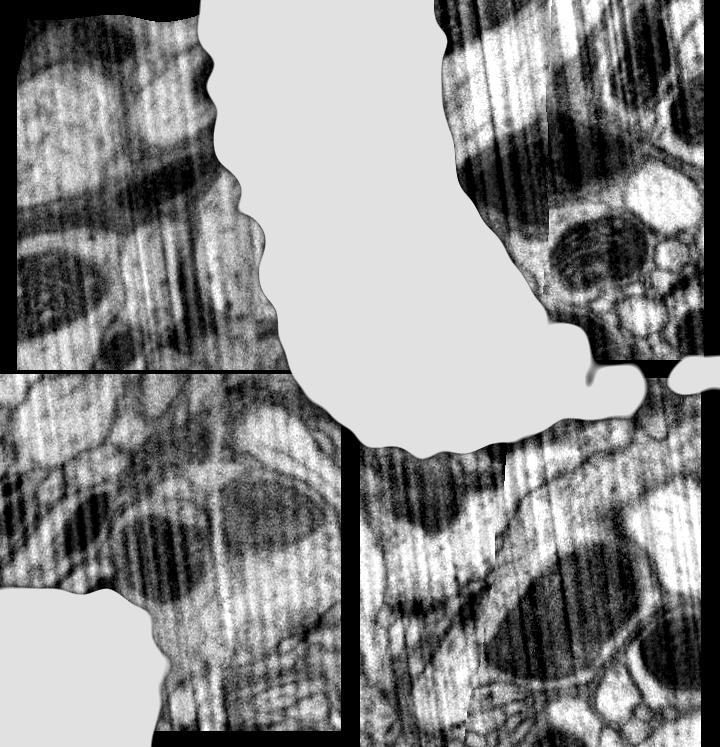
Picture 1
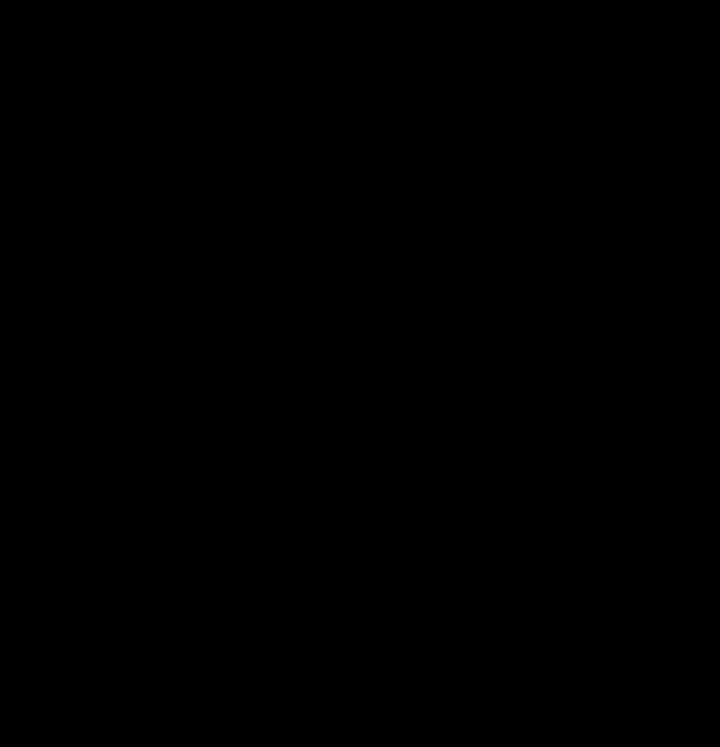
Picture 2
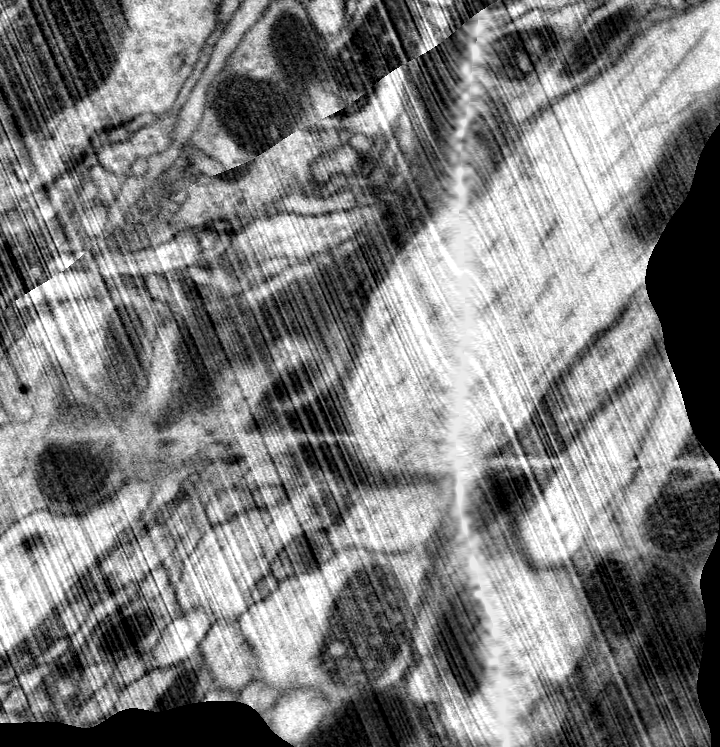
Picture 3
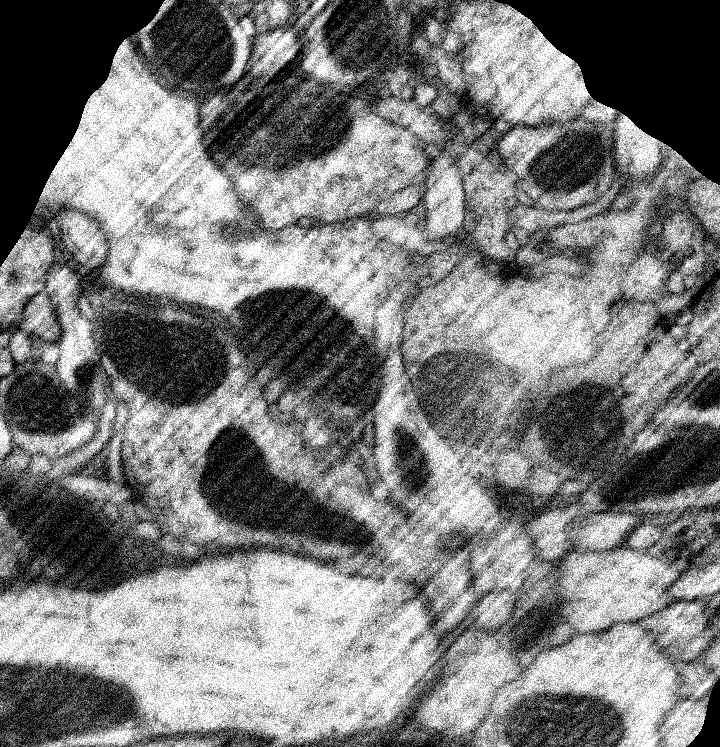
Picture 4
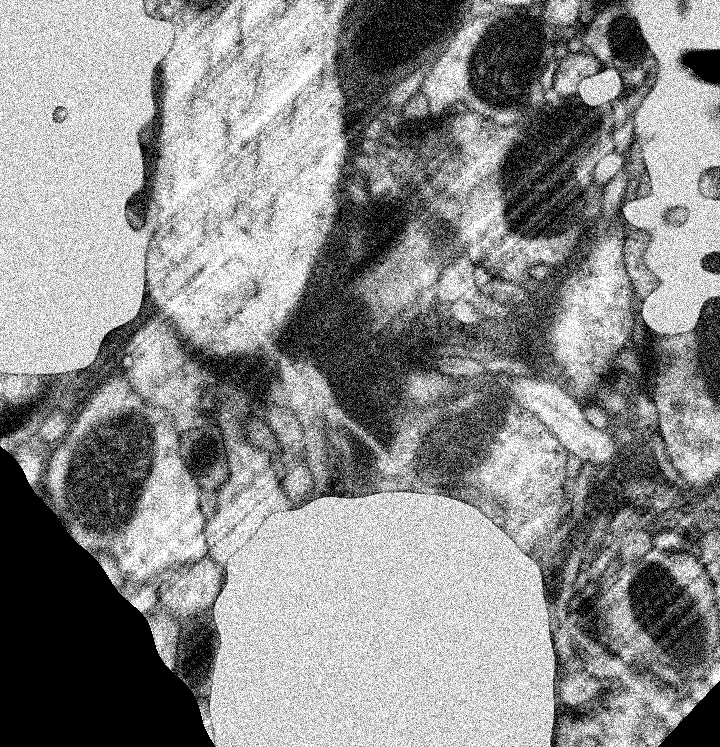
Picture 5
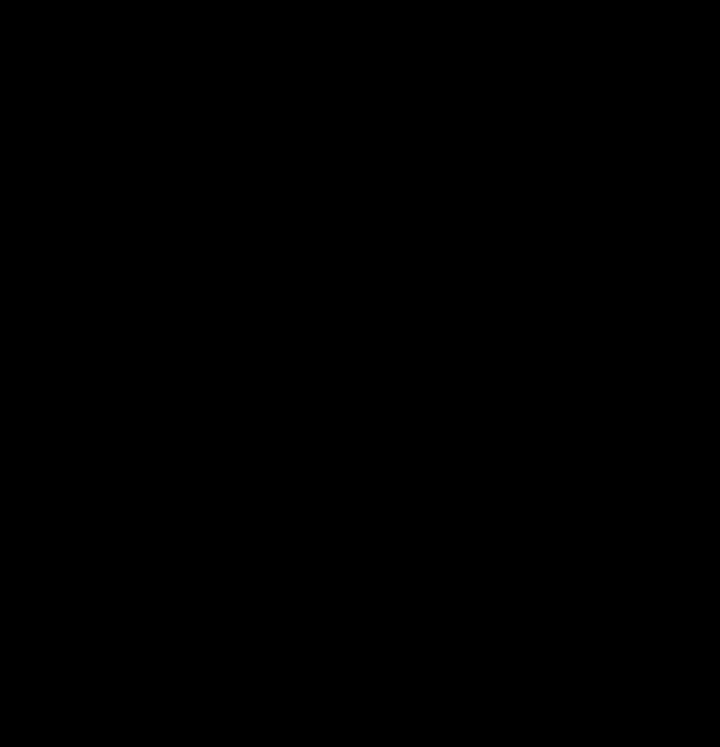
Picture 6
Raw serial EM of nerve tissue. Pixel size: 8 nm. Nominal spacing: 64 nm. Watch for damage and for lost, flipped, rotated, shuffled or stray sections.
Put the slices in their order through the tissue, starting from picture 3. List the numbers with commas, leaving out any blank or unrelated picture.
3, 5, 1, 4

